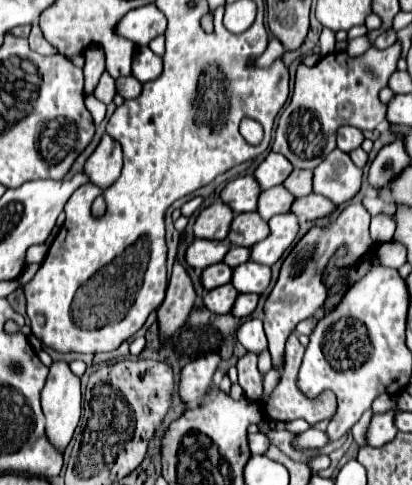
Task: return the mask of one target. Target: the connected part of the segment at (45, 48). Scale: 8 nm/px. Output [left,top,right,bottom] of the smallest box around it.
[29,23,59,55]

